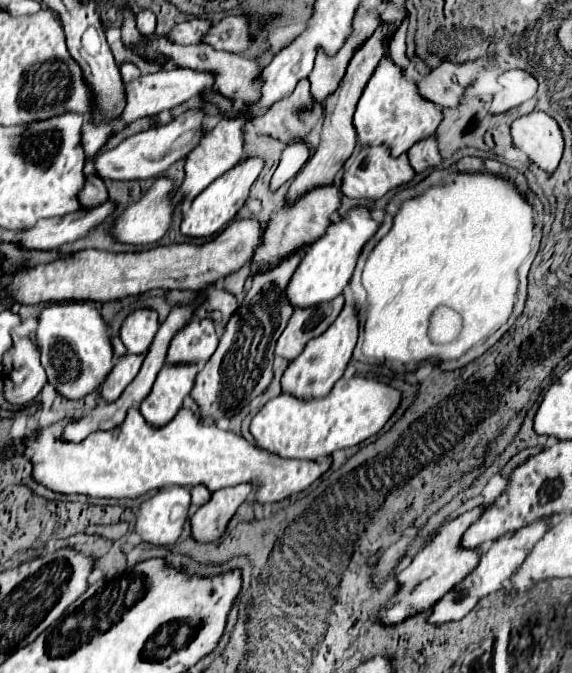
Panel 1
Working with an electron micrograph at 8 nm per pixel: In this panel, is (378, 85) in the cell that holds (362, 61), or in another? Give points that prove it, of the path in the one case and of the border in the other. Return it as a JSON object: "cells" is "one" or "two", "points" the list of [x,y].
{"cells":"two","points":[[358,145],[358,136],[357,131],[354,129],[353,120],[359,98],[369,78],[372,78],[377,64],[389,53]]}

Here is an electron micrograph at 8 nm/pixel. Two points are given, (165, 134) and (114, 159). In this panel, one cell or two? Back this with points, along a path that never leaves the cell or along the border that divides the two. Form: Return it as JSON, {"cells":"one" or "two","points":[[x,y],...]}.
{"cells":"one","points":[[120,159]]}

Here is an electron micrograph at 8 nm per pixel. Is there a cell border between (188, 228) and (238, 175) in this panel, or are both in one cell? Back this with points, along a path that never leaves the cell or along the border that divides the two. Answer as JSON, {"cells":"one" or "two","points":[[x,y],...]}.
{"cells":"one","points":[[186,225]]}

